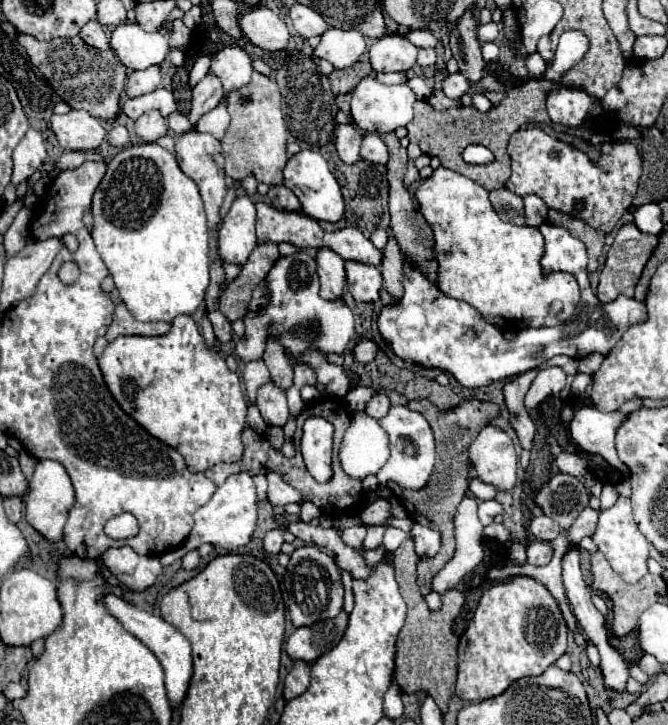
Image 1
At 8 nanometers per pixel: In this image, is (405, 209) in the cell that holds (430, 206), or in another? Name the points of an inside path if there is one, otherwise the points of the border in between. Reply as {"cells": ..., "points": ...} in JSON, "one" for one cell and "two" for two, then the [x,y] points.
{"cells":"two","points":[[413,193],[419,210],[426,218],[426,221],[432,226],[434,232],[435,254],[436,259],[439,261],[437,284]]}

